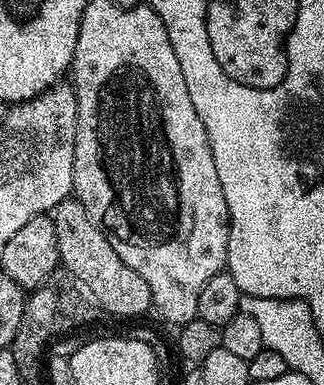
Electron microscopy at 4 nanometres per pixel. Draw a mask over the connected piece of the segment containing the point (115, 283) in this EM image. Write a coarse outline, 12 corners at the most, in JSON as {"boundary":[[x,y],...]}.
{"boundary":[[76,197],[53,208],[60,266],[102,312],[136,320],[147,281]]}

